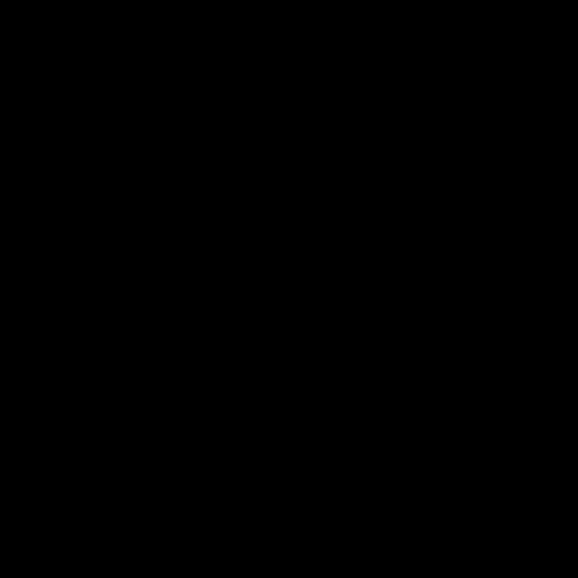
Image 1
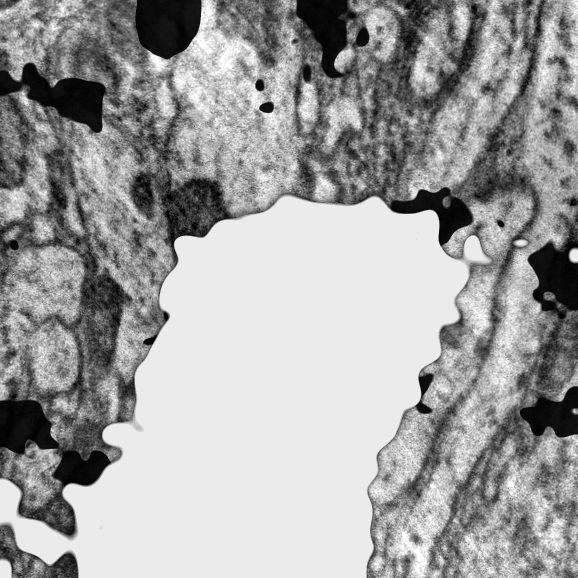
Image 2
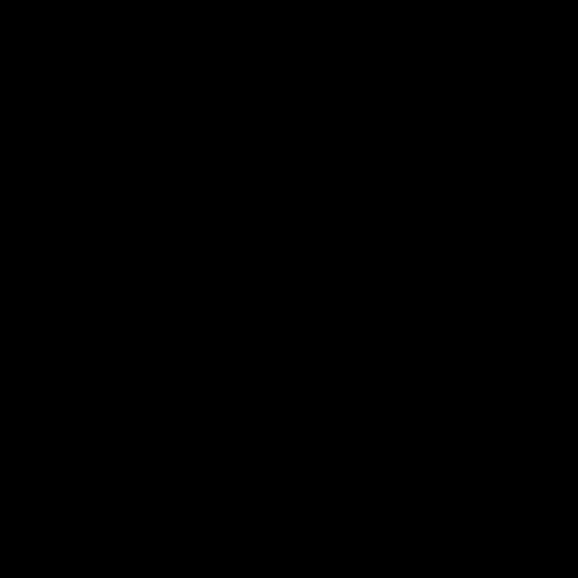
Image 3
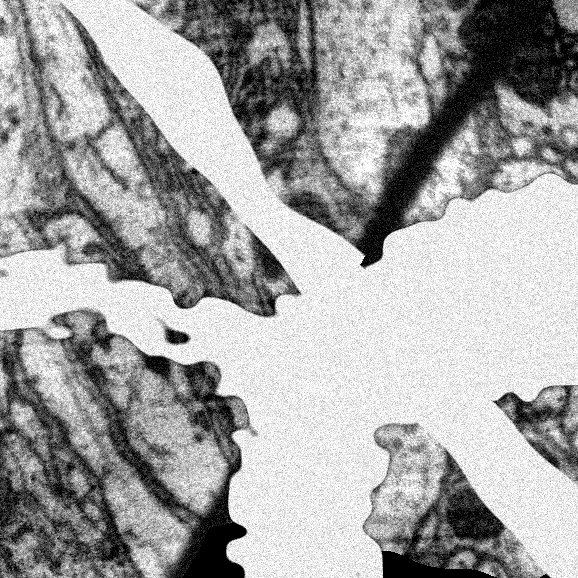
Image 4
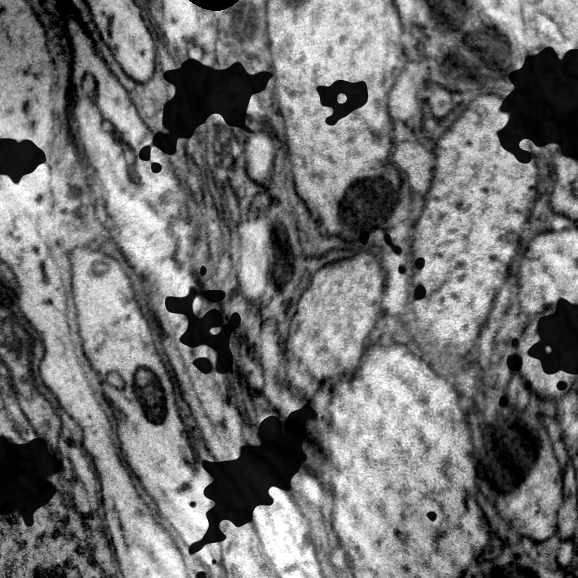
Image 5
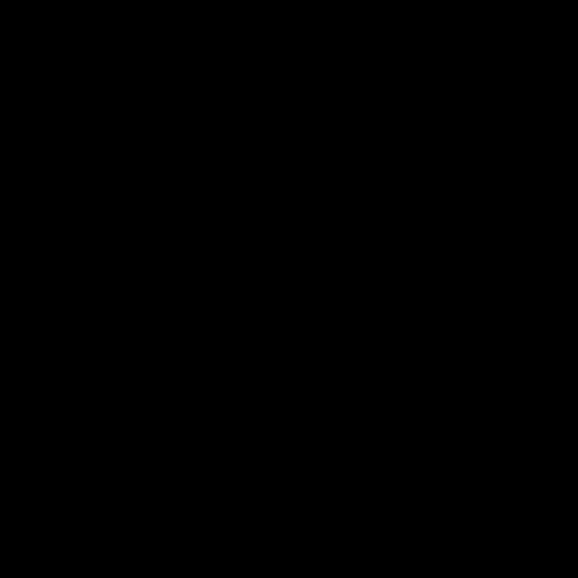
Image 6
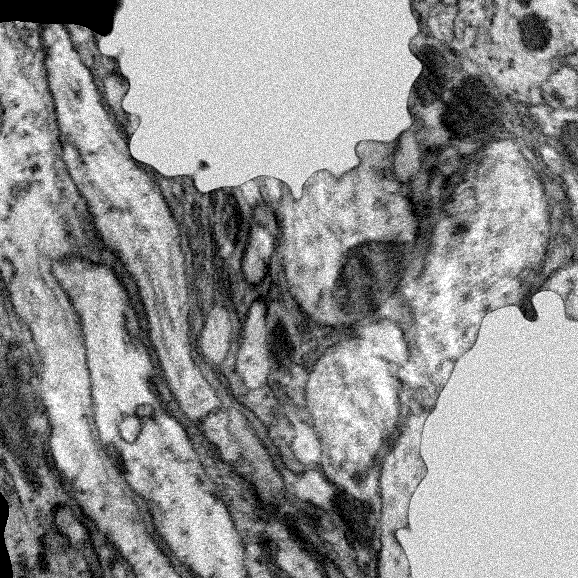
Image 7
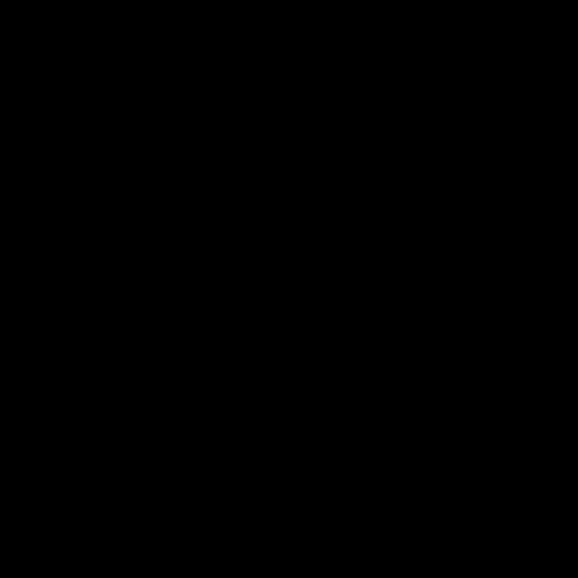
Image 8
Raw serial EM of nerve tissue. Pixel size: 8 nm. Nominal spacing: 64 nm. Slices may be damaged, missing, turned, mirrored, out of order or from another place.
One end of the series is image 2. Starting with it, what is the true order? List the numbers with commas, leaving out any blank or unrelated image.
2, 7, 4, 5

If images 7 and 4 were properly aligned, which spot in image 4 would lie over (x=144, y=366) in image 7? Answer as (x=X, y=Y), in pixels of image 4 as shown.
(x=121, y=266)

